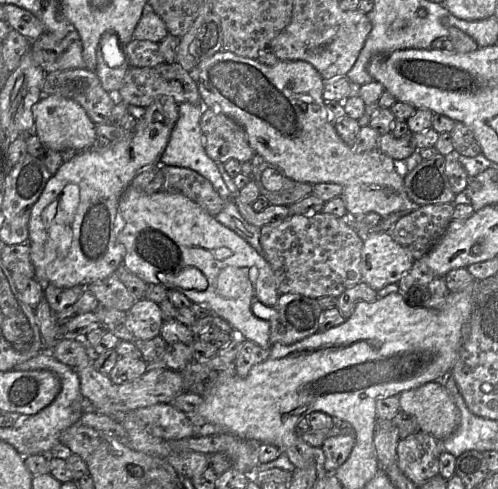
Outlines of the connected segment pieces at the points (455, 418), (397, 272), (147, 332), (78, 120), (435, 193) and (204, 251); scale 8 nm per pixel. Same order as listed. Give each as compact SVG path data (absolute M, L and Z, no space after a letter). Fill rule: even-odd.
M430 382L399 395L400 410L416 419L420 431L443 441L459 427L461 416L442 382Z
M389 232L370 235L361 253L362 282L373 290L398 283L411 269L414 260L397 244Z
M142 298L126 312L127 328L139 339L150 340L160 335L163 319L159 304Z
M40 91L40 100L33 106L32 113L33 132L43 147L57 152L85 151L95 143L95 124L85 110L73 100L58 95L45 95Z
M446 158L443 162L423 159L412 171L404 174L404 188L411 203L416 207L453 203L456 194L452 191L445 174Z
M129 186L121 196L116 216L116 235L124 247L123 265L148 285L159 284L167 290L177 290L192 303L209 308L213 314L226 320L245 340L252 341L263 349L271 348L270 321L259 319L252 313L252 304L259 301L269 308L276 309L279 298L277 281L270 264L246 240L233 230L221 224L197 203L180 193L159 191L147 194ZM226 247L232 254L225 260L217 260L212 250ZM227 266L240 267L252 285L237 299L224 299L216 291L217 277Z

